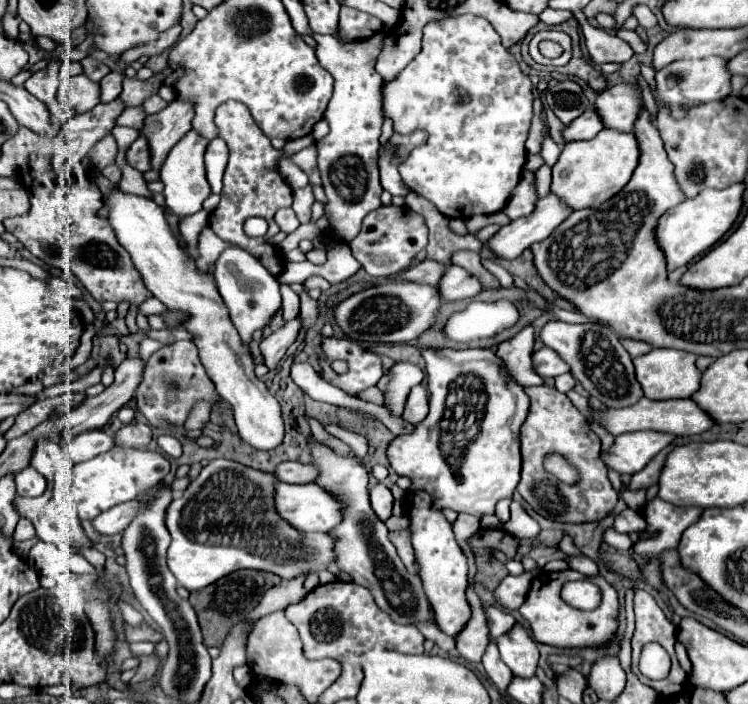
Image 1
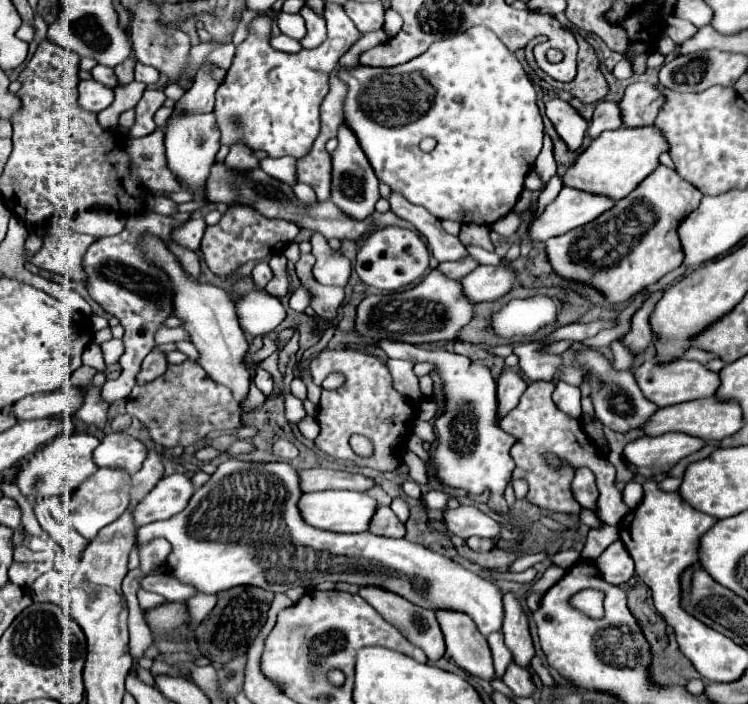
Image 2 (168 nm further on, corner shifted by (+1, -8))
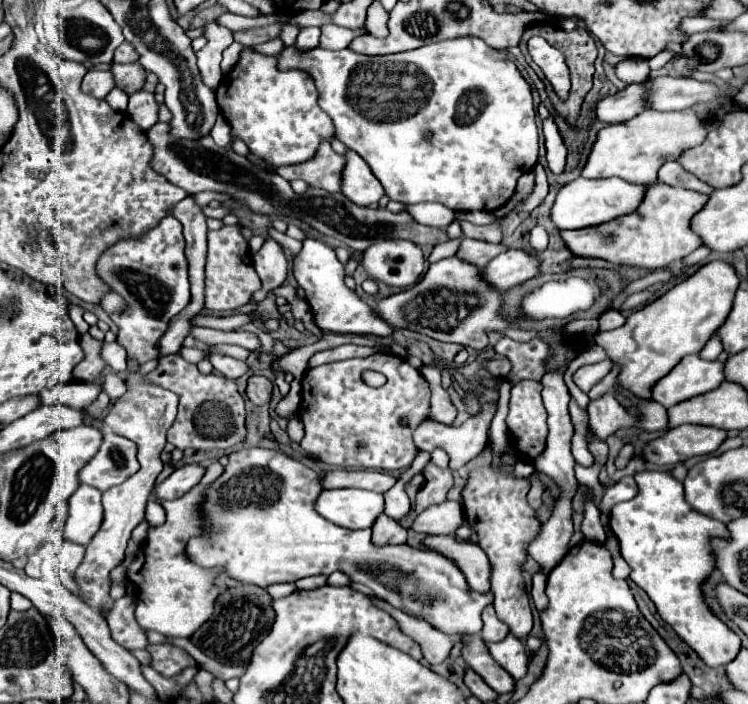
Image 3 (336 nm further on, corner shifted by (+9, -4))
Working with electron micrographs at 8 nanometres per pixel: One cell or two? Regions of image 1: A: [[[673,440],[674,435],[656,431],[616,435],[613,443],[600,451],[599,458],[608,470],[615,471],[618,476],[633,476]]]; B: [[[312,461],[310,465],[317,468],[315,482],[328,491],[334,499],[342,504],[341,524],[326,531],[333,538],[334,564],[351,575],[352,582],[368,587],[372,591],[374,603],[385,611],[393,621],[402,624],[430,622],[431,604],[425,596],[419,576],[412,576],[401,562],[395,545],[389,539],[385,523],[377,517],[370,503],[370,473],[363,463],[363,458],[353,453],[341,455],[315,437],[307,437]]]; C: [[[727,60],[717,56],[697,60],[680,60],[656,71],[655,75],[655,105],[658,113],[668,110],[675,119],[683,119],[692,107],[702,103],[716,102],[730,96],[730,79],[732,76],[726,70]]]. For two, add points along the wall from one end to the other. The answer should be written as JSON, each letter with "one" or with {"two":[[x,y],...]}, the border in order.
{"A":"one","B":"one","C":"one"}

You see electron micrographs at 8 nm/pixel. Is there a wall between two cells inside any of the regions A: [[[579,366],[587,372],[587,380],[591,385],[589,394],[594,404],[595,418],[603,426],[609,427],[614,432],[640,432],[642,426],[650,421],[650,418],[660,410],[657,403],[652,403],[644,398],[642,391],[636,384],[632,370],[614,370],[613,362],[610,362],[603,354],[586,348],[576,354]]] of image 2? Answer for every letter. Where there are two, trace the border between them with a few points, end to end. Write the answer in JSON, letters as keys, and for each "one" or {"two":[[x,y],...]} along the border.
{"A":"one"}

